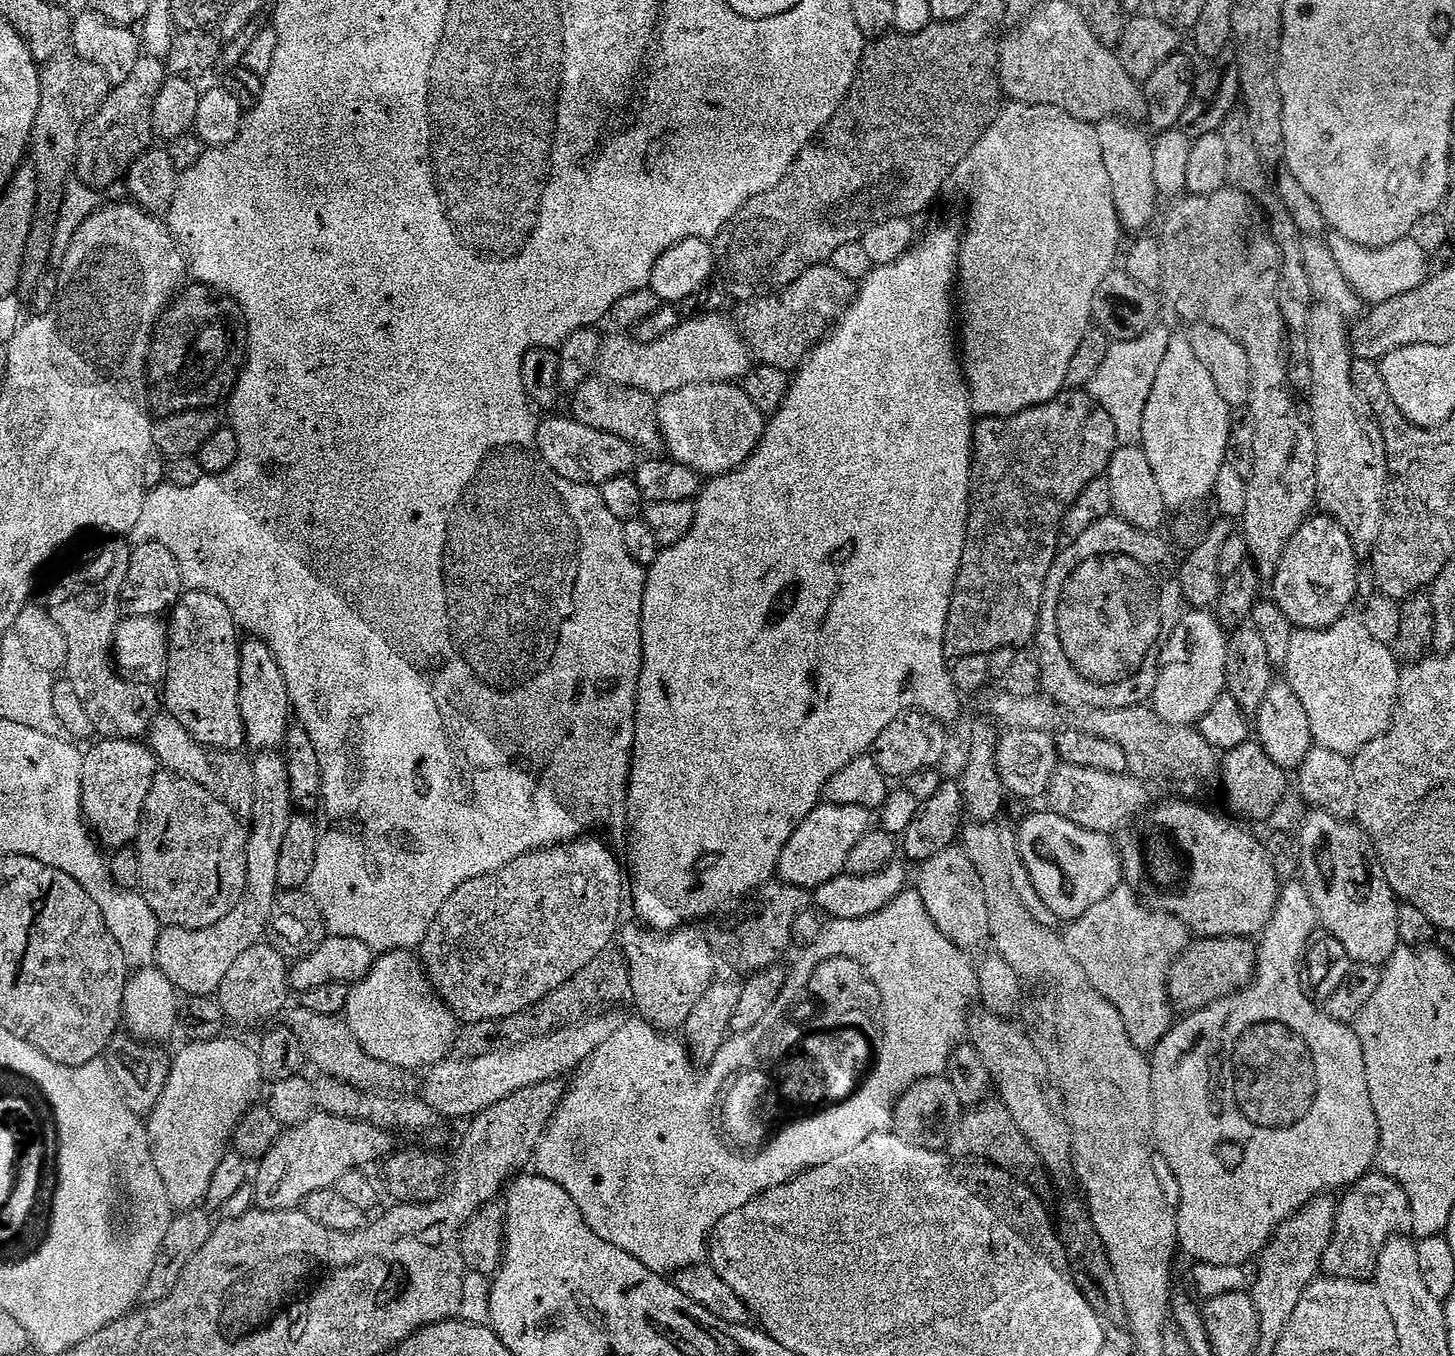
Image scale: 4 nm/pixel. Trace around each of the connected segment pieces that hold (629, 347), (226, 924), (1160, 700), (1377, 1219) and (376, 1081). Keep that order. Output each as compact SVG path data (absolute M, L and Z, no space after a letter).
M717 314L697 320L685 319L684 324L678 325L673 332L649 344L631 340L628 334L618 334L622 336L616 336L613 340L605 339L600 349L599 375L618 386L630 386L657 398L669 396L674 390L682 390L682 386L743 381L754 360L739 327L733 321L731 324L726 317Z
M279 751L260 752L257 757L252 760L256 793L248 832L248 890L241 898L240 905L214 926L202 930L165 927L158 938L155 967L166 974L177 993L185 997L219 993L222 978L226 978L238 954L242 954L242 950L250 950L252 944L265 939L270 914L281 891L278 854L282 851L286 826L290 826L290 818L294 815L290 778L286 778L286 762Z
M1192 610L1183 617L1183 627L1188 627L1192 639L1192 657L1181 664L1161 667L1157 688L1150 692L1151 707L1171 724L1195 725L1214 706L1218 697L1225 695L1228 671L1228 636L1219 619L1208 610Z
M1383 1174L1364 1176L1355 1186L1349 1187L1343 1196L1336 1210L1336 1229L1330 1246L1326 1246L1320 1267L1323 1275L1333 1280L1368 1282L1375 1277L1382 1246L1386 1246L1391 1236L1411 1233L1410 1198L1397 1180Z
M296 1006L292 1013L287 1013L287 1027L300 1040L307 1063L312 1064L325 1077L341 1080L355 1088L367 1088L369 1090L392 1090L402 1076L401 1069L392 1067L391 1064L374 1058L354 1038L347 1023L338 1016L323 1016L322 1014L310 1014L303 1006Z

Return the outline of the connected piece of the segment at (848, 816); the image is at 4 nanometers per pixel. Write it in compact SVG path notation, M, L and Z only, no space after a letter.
M821 803L797 826L790 842L786 842L778 869L779 879L799 888L820 888L844 872L850 850L858 846L858 838L862 838L862 834L866 834L873 824L873 813L862 806Z

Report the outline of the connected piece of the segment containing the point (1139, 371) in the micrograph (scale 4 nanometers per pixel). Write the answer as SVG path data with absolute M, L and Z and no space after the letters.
M1163 326L1150 329L1133 340L1122 340L1111 345L1106 362L1090 385L1090 395L1110 414L1116 427L1116 439L1120 442L1140 442L1144 438L1146 402L1150 402L1150 390L1154 390L1154 378L1158 378L1162 360L1166 357L1173 333Z

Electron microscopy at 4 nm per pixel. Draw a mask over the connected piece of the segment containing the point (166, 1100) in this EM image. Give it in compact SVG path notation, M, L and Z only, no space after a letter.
M221 1038L201 1044L192 1042L186 1046L189 1048L182 1049L174 1056L166 1090L158 1106L152 1109L146 1120L152 1157L166 1186L168 1201L176 1210L195 1208L203 1201L204 1195L210 1190L210 1178L214 1178L214 1170L218 1170L218 1162L222 1162L222 1158L230 1150L240 1119L257 1103L256 1095L260 1092L260 1084L262 1085L257 1049L247 1048L236 1040L228 1039Z

